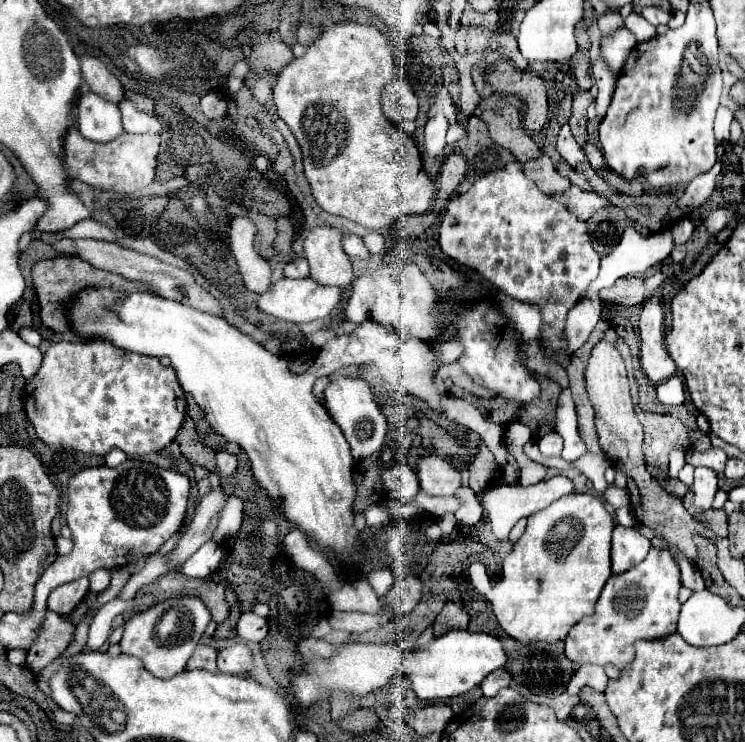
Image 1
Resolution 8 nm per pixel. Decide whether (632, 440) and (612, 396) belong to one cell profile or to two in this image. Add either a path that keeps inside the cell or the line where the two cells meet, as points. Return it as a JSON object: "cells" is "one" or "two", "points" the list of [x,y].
{"cells":"one","points":[[618,419]]}

